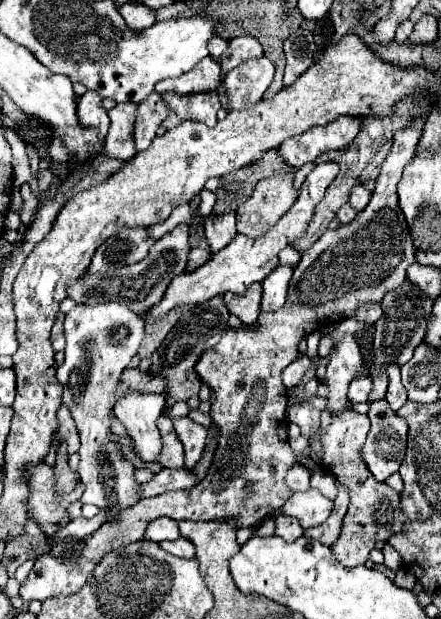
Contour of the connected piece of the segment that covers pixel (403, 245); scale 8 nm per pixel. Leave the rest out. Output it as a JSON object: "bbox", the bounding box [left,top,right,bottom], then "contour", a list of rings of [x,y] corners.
{"bbox":[20,118,424,602],"contour":[[[416,118],[412,124],[408,124],[406,128],[402,128],[394,136],[392,150],[380,168],[380,176],[376,178],[376,186],[372,190],[372,198],[370,198],[368,206],[362,212],[358,212],[352,222],[340,226],[338,230],[326,230],[322,234],[322,238],[302,254],[302,260],[294,268],[294,276],[292,276],[292,282],[288,288],[286,304],[276,312],[262,312],[258,316],[258,322],[250,328],[248,326],[240,328],[240,330],[228,328],[222,334],[222,340],[202,354],[200,362],[196,364],[196,372],[216,394],[214,402],[212,402],[210,418],[220,430],[218,448],[214,452],[214,460],[212,460],[212,466],[210,466],[206,478],[188,490],[174,490],[174,492],[166,492],[166,494],[160,494],[154,498],[144,498],[134,508],[124,510],[118,516],[118,522],[106,524],[106,526],[102,524],[102,528],[96,530],[86,540],[84,550],[78,558],[78,564],[72,564],[70,558],[60,560],[52,554],[40,556],[34,562],[34,568],[30,570],[28,580],[20,588],[22,600],[44,602],[46,598],[52,598],[58,594],[78,592],[88,582],[94,566],[108,552],[114,552],[122,546],[128,546],[130,542],[140,540],[144,530],[146,530],[146,524],[154,518],[168,516],[172,520],[194,520],[194,522],[196,520],[234,520],[236,528],[252,528],[252,526],[260,524],[262,520],[266,520],[272,512],[276,512],[284,506],[284,502],[292,494],[292,490],[284,482],[284,476],[296,462],[294,462],[294,452],[288,446],[288,432],[286,432],[288,420],[284,420],[286,408],[288,408],[288,392],[282,384],[280,374],[288,364],[292,364],[298,358],[298,342],[306,334],[310,334],[314,330],[324,330],[330,324],[340,322],[342,318],[354,316],[362,304],[374,304],[374,302],[380,304],[386,292],[398,288],[406,280],[406,268],[414,262],[414,244],[412,244],[404,214],[398,206],[396,186],[402,178],[404,166],[410,162],[410,158],[414,158],[414,150],[416,150],[416,144],[420,140],[422,126],[424,126],[424,118]]]}

